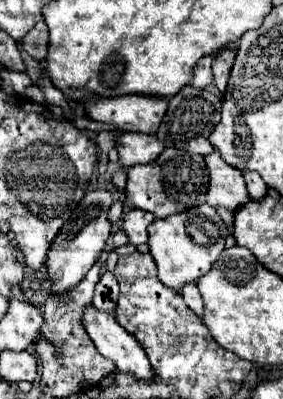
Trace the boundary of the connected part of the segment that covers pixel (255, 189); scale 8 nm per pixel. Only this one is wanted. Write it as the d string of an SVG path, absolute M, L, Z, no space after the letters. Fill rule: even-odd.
M249 171L249 173L243 173L243 177L245 177L247 191L249 191L249 195L251 195L253 201L259 201L261 197L265 197L265 193L267 193L267 185L265 185L265 181L263 181L257 173Z

